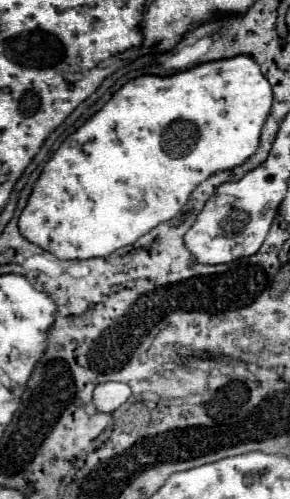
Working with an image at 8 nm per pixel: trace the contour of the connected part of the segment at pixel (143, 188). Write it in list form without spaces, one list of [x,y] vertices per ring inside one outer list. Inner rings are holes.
[[[237,55],[233,59],[227,61],[211,61],[211,63],[203,63],[197,65],[193,69],[187,71],[179,71],[175,75],[169,77],[153,77],[153,75],[143,75],[137,77],[129,83],[125,83],[105,105],[101,111],[97,111],[83,127],[79,127],[71,137],[67,137],[63,141],[63,145],[57,149],[57,153],[47,161],[45,171],[41,173],[41,177],[37,179],[33,193],[29,197],[29,203],[25,207],[25,211],[19,217],[19,229],[21,235],[27,241],[33,241],[35,245],[39,245],[41,249],[53,253],[57,259],[91,259],[91,257],[107,257],[113,251],[135,243],[141,235],[149,233],[153,227],[157,227],[163,221],[173,219],[189,201],[189,195],[193,193],[193,189],[203,183],[209,175],[219,173],[219,171],[227,171],[227,169],[235,169],[241,163],[245,163],[259,147],[259,137],[261,137],[261,127],[267,121],[267,115],[271,111],[271,103],[273,103],[273,93],[271,93],[271,85],[269,81],[263,77],[259,65],[247,57],[247,55]]]

